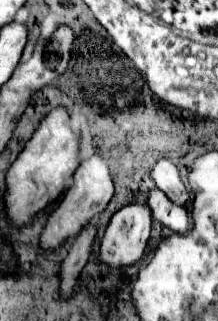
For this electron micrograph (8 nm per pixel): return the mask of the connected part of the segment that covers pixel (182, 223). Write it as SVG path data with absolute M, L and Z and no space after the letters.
M152 188L148 192L146 204L148 204L150 214L152 214L152 218L156 222L168 226L170 230L174 230L178 234L190 230L190 214L188 214L188 210L184 206L178 206L174 202L170 202L162 190Z

